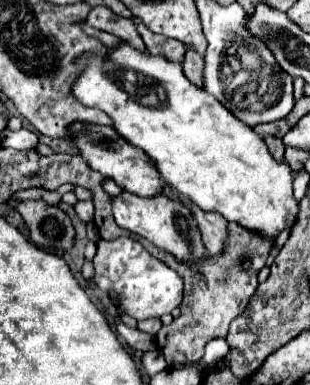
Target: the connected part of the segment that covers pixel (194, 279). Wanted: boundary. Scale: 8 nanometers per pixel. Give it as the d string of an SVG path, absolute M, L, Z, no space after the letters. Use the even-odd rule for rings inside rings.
M229 222L229 232L227 232L223 252L217 256L205 256L197 264L197 270L193 270L193 266L189 268L185 262L179 262L177 258L169 256L167 252L155 248L145 238L141 240L141 244L155 258L163 260L169 268L177 270L177 274L185 280L185 296L181 302L181 316L175 318L165 330L161 328L161 332L157 334L161 340L159 352L165 356L165 362L171 366L177 366L177 364L201 360L203 348L211 338L227 336L231 320L245 310L249 298L253 296L253 292L257 288L257 272L265 266L265 260L269 258L273 240L265 238L259 232L253 232L253 230L241 228L239 224ZM245 260L251 262L249 270L243 266Z

